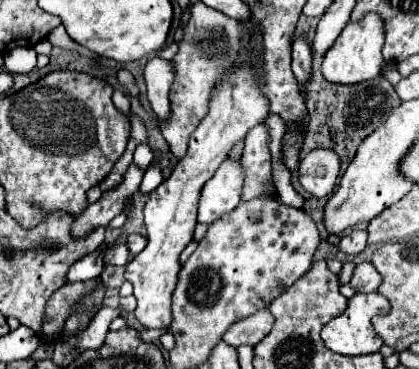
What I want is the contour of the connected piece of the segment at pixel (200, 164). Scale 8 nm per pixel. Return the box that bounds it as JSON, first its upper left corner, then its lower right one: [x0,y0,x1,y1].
[126,17,268,329]

